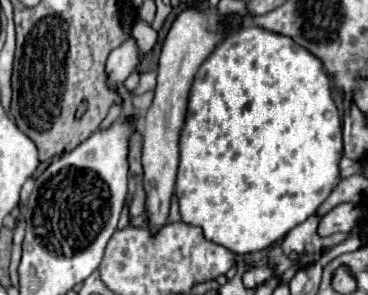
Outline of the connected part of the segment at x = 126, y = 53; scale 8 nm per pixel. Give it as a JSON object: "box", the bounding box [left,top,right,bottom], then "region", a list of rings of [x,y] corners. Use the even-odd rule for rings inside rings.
{"box":[106,36,140,88],"region":[[[130,36],[108,56],[108,62],[106,62],[108,84],[114,88],[114,84],[124,82],[136,70],[138,62],[140,62],[140,50],[134,36]]]}

